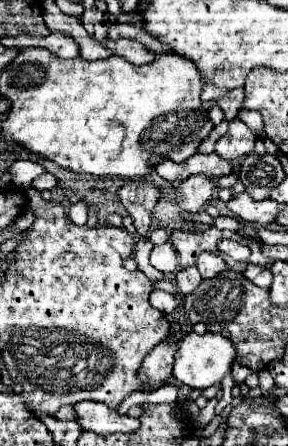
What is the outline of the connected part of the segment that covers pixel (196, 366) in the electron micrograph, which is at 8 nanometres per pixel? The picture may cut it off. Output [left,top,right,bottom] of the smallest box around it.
[172,333,236,389]

